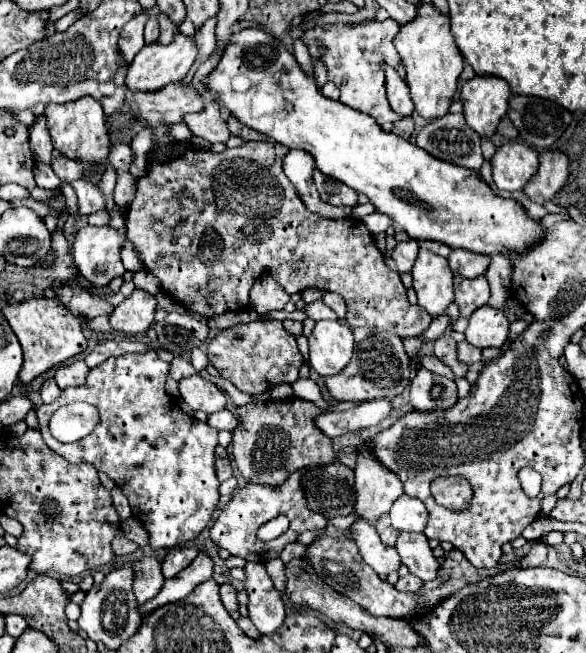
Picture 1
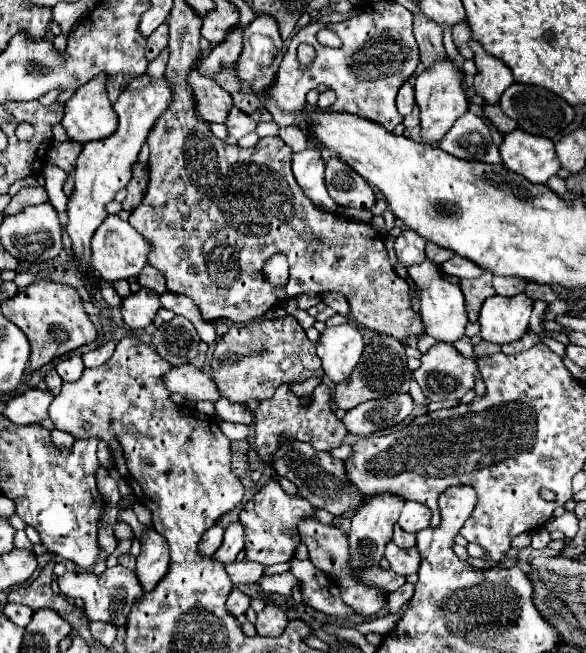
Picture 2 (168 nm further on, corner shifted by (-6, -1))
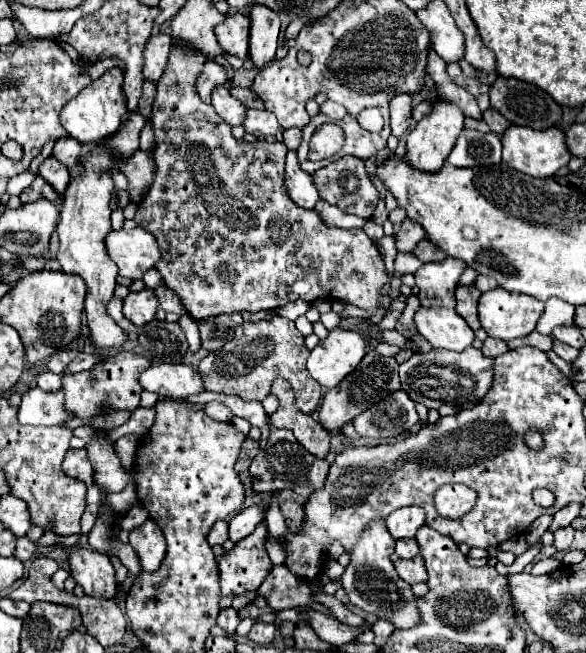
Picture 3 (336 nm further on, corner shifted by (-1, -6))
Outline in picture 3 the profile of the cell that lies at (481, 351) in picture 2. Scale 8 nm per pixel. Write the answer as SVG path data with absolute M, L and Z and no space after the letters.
M487 338L485 342L483 342L483 354L487 354L487 356L491 356L491 358L497 358L497 356L501 356L501 354L505 354L507 350L509 350L509 346L507 346L507 342L503 342L503 340L497 340L497 338Z

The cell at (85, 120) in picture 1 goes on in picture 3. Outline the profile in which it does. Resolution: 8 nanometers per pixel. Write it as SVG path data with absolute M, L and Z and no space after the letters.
M111 68L101 78L85 86L75 98L71 98L71 102L67 102L67 106L61 110L61 122L63 128L69 132L69 136L73 136L77 142L97 144L107 136L117 134L125 114L127 114L127 98L123 92L123 70Z

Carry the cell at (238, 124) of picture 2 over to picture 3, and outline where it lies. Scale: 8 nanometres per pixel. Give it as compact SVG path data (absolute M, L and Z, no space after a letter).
M247 110L247 118L243 126L245 132L255 136L275 136L279 132L277 118L271 110Z

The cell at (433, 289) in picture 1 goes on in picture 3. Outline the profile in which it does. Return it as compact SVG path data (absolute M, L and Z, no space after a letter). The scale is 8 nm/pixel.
M419 308L415 314L415 326L433 348L463 352L475 340L469 324L453 308Z

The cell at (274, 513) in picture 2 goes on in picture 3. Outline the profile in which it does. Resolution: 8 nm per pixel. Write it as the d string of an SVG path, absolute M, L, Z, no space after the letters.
M259 524L247 538L235 542L231 552L217 556L221 596L241 596L259 588L273 566L265 552L265 542L267 528L265 524Z

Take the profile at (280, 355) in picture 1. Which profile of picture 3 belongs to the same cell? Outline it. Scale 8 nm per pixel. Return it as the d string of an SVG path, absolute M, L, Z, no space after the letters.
M273 316L271 320L247 322L235 330L235 338L227 342L227 346L207 354L199 362L199 376L203 378L205 390L227 394L227 396L241 396L247 400L263 400L269 394L271 382L275 378L285 378L291 382L297 406L305 414L313 414L321 400L321 386L315 382L305 362L309 358L309 348L303 342L303 334L295 328L295 324L283 316Z

